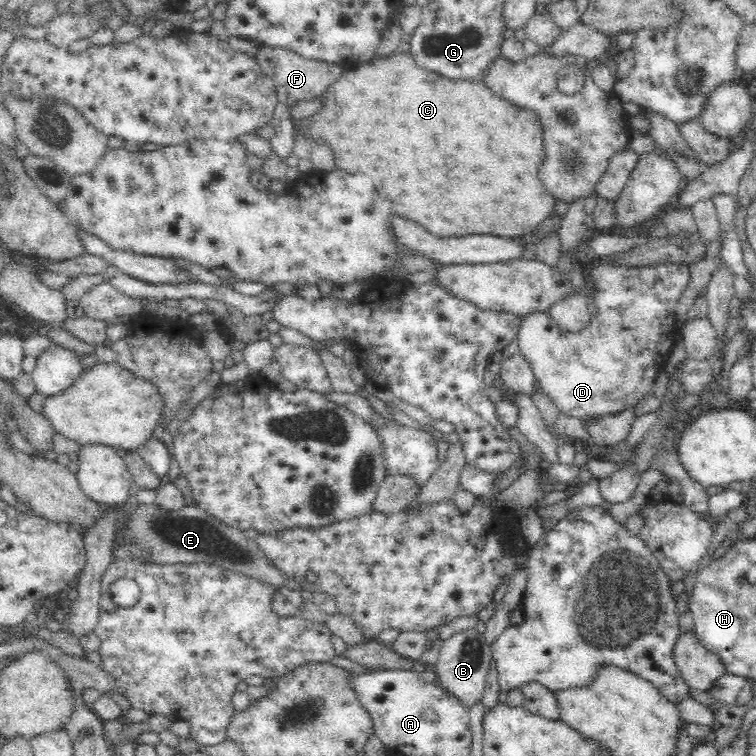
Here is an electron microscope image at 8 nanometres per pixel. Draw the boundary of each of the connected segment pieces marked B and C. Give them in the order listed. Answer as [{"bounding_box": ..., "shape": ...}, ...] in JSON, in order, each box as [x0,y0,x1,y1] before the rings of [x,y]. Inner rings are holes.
[{"bounding_box":[431,627,491,708],"shape":[[[476,627],[455,632],[442,642],[439,657],[431,667],[436,673],[435,682],[438,682],[438,685],[450,695],[460,699],[466,708],[469,708],[483,696],[491,658],[491,643]]]},{"bounding_box":[306,50,557,239],"shape":[[[396,50],[390,56],[378,58],[373,62],[364,62],[355,69],[344,71],[334,85],[324,92],[320,99],[323,108],[312,118],[310,118],[310,128],[306,130],[306,135],[312,135],[320,143],[326,142],[332,146],[336,152],[336,164],[344,168],[350,174],[364,172],[370,178],[374,178],[380,193],[384,193],[392,199],[392,209],[394,214],[414,221],[422,227],[428,229],[430,234],[444,238],[460,238],[460,236],[472,236],[472,234],[495,234],[499,237],[516,239],[526,234],[534,232],[546,218],[555,214],[557,198],[554,197],[548,188],[540,180],[540,166],[546,158],[544,151],[544,129],[538,114],[516,107],[502,97],[494,94],[482,80],[462,79],[455,81],[450,77],[426,70],[418,66],[408,52]]]}]

